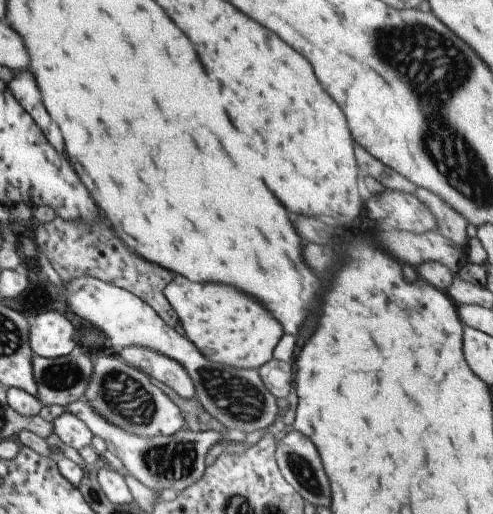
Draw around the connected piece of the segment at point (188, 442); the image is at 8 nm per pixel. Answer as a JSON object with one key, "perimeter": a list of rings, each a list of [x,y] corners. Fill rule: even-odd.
{"perimeter":[[[85,398],[65,406],[56,404],[42,406],[39,416],[50,423],[57,417],[60,417],[62,413],[66,413],[66,411],[70,411],[72,415],[76,415],[78,419],[82,419],[94,431],[95,435],[102,437],[107,445],[108,451],[114,453],[122,461],[124,467],[128,469],[128,473],[157,493],[160,493],[163,489],[172,489],[176,494],[182,493],[184,489],[196,483],[204,475],[206,468],[204,459],[206,459],[206,453],[208,453],[210,447],[216,445],[216,443],[220,443],[221,440],[226,440],[229,443],[240,443],[245,440],[247,435],[238,429],[227,429],[224,433],[218,433],[212,430],[194,433],[194,431],[190,431],[184,427],[171,436],[142,437],[142,435],[126,433],[124,429],[112,425],[108,419],[104,419],[102,415],[98,415],[90,407],[90,403]]]}

